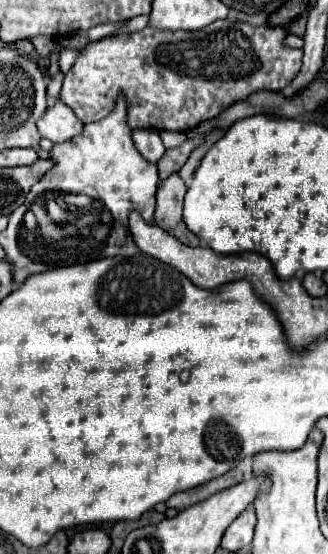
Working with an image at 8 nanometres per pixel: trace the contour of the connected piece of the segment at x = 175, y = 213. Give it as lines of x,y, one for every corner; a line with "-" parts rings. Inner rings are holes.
171,174
167,180
159,182
157,190
157,210
155,210
155,224
165,232
173,234
187,246
197,246
199,240
183,222
183,196
187,188
179,174

